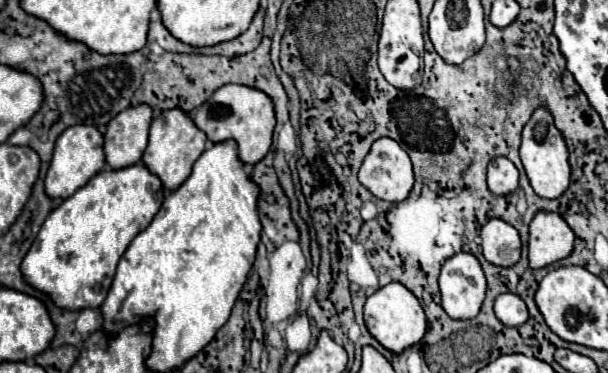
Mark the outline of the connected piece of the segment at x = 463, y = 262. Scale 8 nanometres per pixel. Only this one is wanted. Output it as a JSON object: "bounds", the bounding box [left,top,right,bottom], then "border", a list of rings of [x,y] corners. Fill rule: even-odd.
{"bounds":[440,253,486,319],"border":[[[472,253],[450,257],[440,273],[442,309],[450,319],[474,319],[486,295],[486,279]]]}

